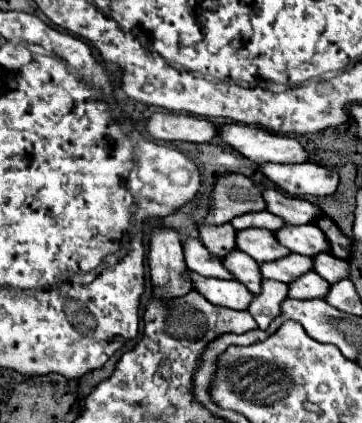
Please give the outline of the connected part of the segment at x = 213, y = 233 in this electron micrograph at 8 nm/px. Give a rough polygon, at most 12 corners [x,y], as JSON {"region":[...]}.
{"region":[[201,224],[199,238],[219,258],[235,250],[235,228]]}

